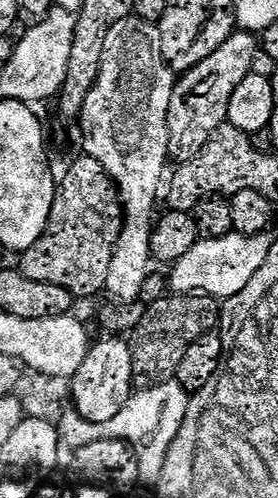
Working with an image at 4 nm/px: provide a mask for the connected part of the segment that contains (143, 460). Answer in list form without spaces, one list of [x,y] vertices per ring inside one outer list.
[[[163,380],[148,386],[151,386],[148,390],[132,393],[121,412],[107,423],[87,422],[76,412],[64,413],[57,422],[57,434],[62,445],[78,448],[91,441],[101,441],[103,438],[119,439],[131,447],[142,469],[144,466],[151,476],[158,476],[169,452],[169,444],[173,444],[185,418],[189,394],[175,380]]]

